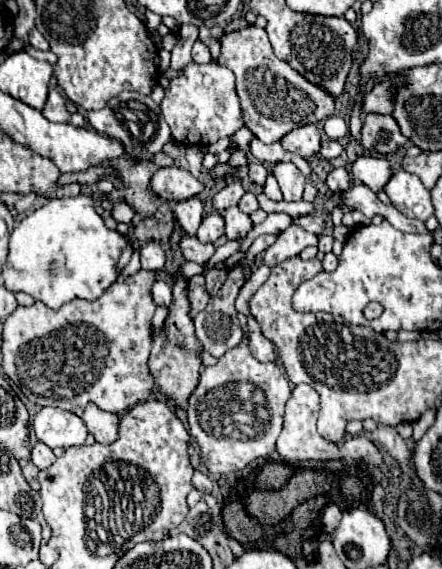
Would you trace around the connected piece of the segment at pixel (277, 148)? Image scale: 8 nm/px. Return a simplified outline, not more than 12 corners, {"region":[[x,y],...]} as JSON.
{"region":[[253,138],[251,154],[265,164],[291,162],[305,176],[311,168],[301,156],[287,152],[279,142],[263,144]]}

